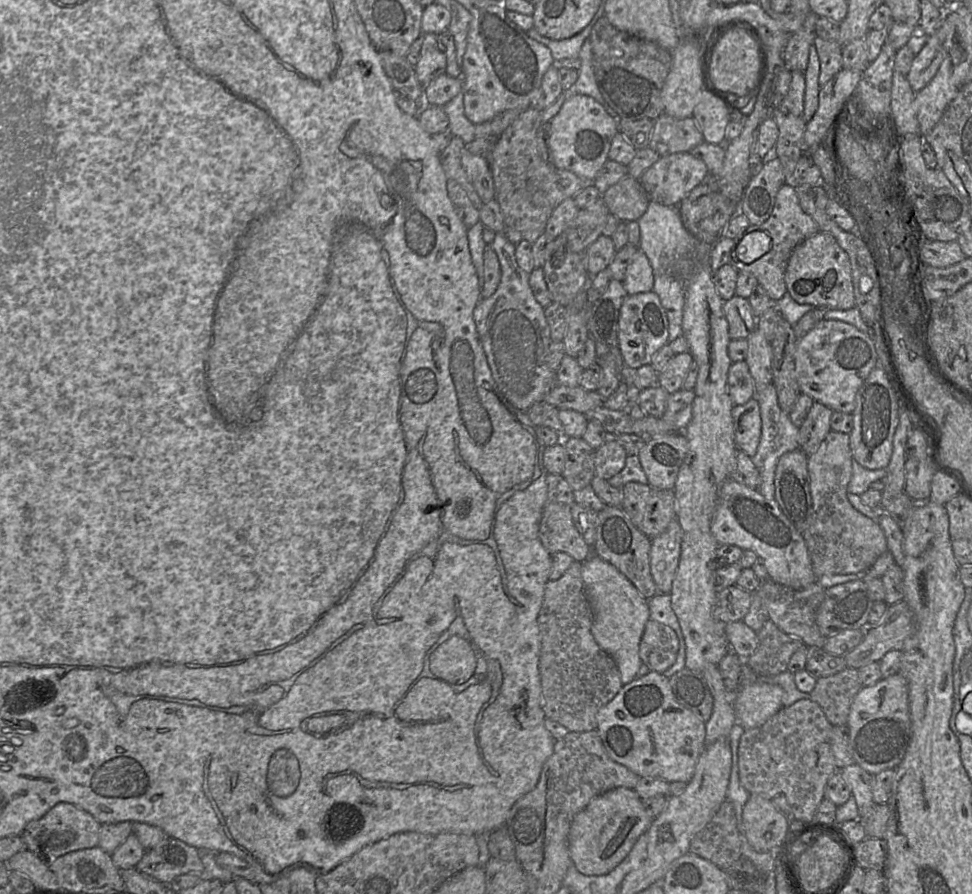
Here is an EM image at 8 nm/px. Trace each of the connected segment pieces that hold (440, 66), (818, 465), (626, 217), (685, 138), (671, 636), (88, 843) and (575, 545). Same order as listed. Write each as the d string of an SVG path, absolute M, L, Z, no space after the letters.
M422 34L420 57L415 65L416 78L424 88L432 80L446 73L446 54L437 40L437 34Z
M831 430L815 453L808 457L813 520L802 534L817 578L826 574L864 574L888 550L882 528L876 519L857 511L847 499L852 476L849 434Z
M629 174L609 187L601 195L610 214L620 221L637 221L651 201L638 179Z
M661 114L654 120L649 147L660 156L690 151L704 141L693 116L677 119Z
M655 620L645 625L639 644L639 656L650 671L664 673L676 661L679 641L675 631Z
M59 802L44 816L30 821L21 833L26 849L43 858L58 858L72 851L98 846L100 824L89 812L67 802Z
M547 474L547 500L545 502L539 525L538 537L543 547L550 553L564 552L575 561L583 562L590 556L590 547L575 527L571 508L575 503L573 490L561 474Z

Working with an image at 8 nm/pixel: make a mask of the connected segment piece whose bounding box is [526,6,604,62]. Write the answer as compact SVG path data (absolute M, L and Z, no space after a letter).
M599 6L590 23L581 32L567 39L552 40L540 35L534 27L530 28L526 32L532 39L548 47L554 61L557 62L565 58L578 57L585 39L590 36L593 26L603 15L603 6Z

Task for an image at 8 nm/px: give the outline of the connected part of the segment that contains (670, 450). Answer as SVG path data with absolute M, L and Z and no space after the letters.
M683 432L647 439L638 458L648 484L656 489L673 490L687 452L688 443Z

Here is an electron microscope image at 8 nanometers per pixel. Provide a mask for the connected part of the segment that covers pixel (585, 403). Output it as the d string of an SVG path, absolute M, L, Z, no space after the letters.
M557 384L543 401L558 409L574 410L584 414L591 409L603 406L605 400L597 391L585 390L580 386L567 387Z

